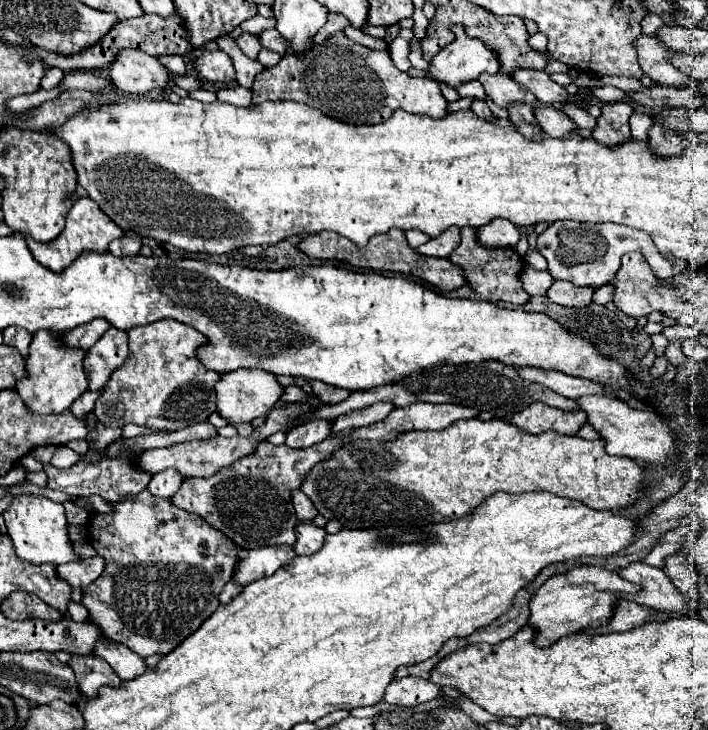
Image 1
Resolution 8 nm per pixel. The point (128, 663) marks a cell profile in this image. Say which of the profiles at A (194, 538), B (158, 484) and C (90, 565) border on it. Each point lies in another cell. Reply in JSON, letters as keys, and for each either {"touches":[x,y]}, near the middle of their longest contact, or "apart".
{"A":{"touches":[122,645]},"B":"apart","C":"apart"}

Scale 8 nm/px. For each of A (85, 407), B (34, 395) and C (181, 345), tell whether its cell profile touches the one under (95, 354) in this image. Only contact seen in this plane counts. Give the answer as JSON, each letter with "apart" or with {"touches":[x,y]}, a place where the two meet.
{"A":{"touches":[95,390]},"B":{"touches":[85,369]},"C":{"touches":[123,363]}}

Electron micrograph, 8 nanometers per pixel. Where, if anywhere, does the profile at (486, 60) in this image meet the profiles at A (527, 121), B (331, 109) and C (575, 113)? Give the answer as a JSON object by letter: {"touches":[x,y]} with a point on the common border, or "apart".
{"A":"apart","B":{"touches":[433,78]},"C":"apart"}

